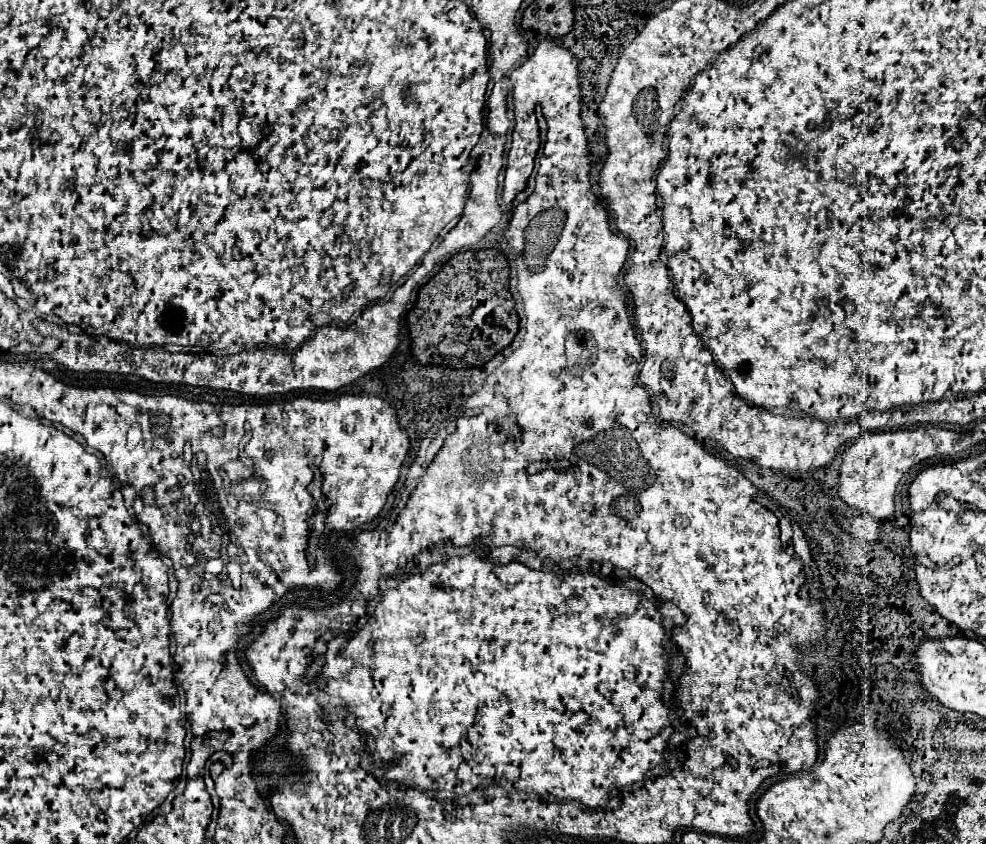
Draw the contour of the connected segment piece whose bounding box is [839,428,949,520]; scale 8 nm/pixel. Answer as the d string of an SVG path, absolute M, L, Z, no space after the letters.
M907 428L895 432L863 433L843 452L839 466L839 496L849 504L865 510L877 520L887 520L895 512L895 488L903 474L937 454L949 454L949 442L943 440L943 428Z

